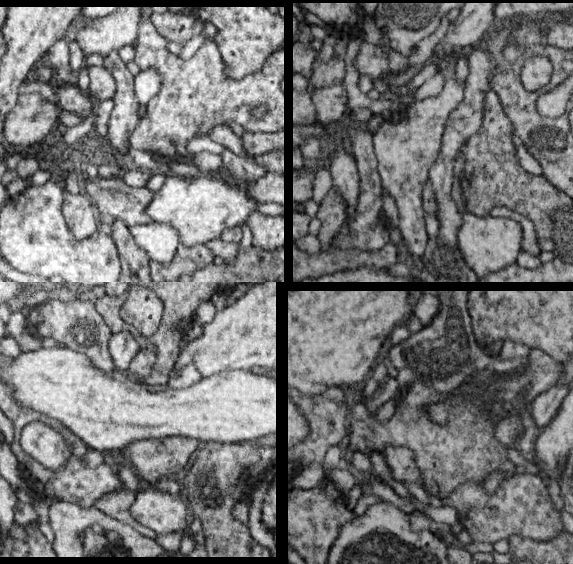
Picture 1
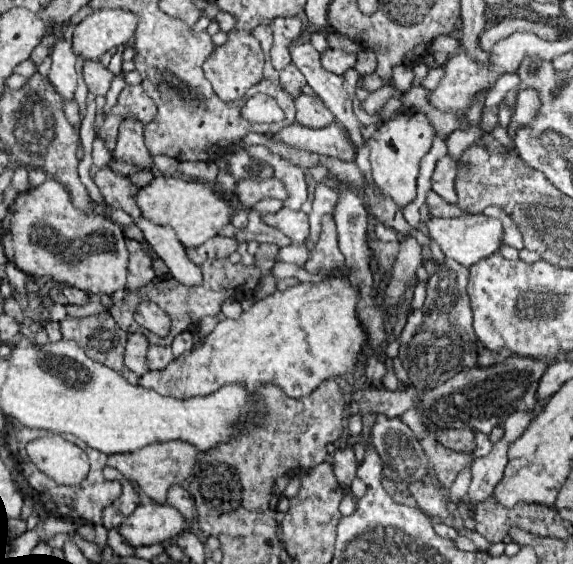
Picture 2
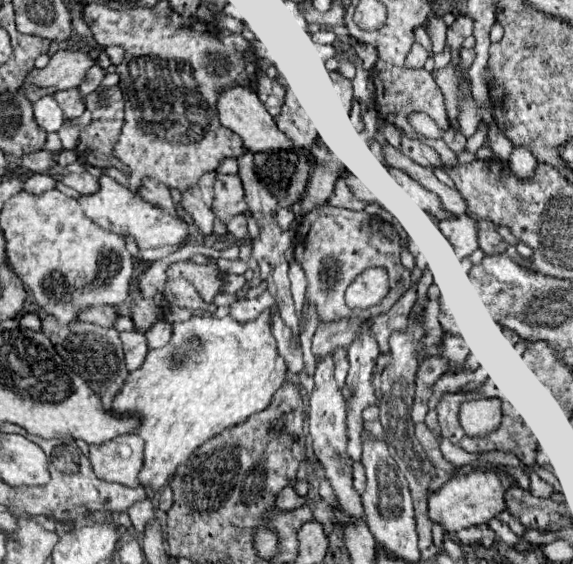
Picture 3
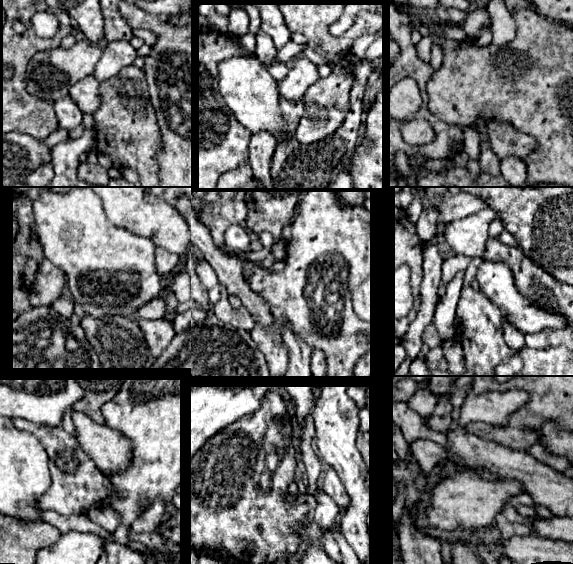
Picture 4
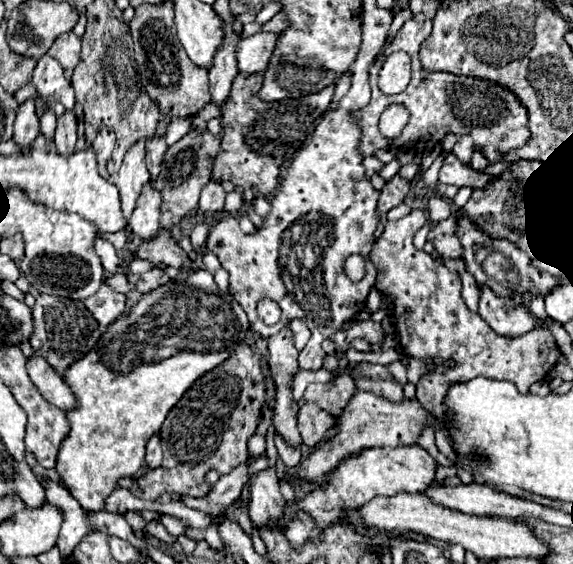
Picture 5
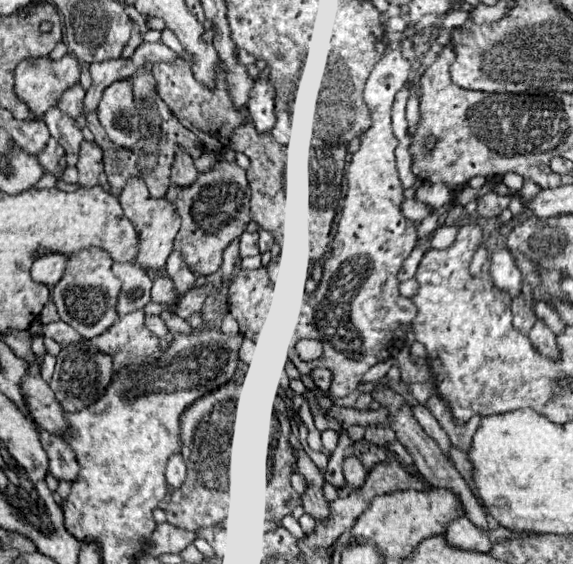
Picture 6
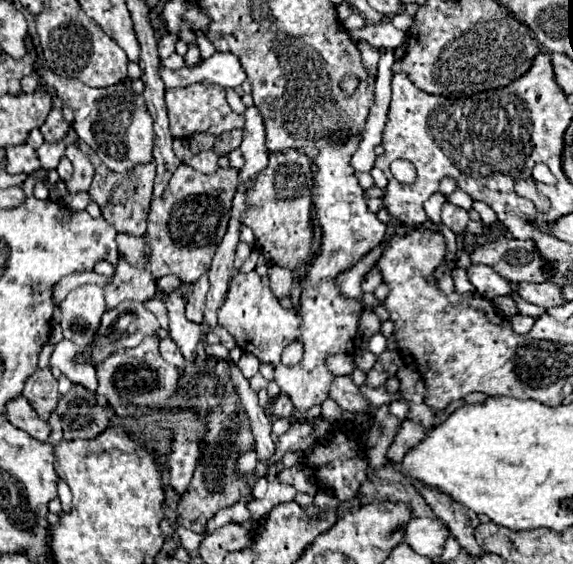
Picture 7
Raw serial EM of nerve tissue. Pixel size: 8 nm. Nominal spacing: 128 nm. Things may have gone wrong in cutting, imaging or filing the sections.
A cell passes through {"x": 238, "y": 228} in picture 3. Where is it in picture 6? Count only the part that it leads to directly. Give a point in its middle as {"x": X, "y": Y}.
{"x": 249, "y": 243}

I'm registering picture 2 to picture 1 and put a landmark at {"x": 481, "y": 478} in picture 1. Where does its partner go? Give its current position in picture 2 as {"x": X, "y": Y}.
{"x": 480, "y": 470}

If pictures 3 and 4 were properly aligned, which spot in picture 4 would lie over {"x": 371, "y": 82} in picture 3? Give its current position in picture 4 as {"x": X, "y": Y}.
{"x": 369, "y": 95}

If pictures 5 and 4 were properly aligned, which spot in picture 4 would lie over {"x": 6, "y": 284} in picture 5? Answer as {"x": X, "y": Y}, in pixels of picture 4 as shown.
{"x": 58, "y": 311}

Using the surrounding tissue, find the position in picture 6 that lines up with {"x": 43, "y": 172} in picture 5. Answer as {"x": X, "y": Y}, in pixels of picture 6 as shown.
{"x": 71, "y": 205}

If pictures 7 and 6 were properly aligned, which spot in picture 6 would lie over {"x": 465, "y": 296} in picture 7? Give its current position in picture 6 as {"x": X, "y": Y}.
{"x": 493, "y": 294}

